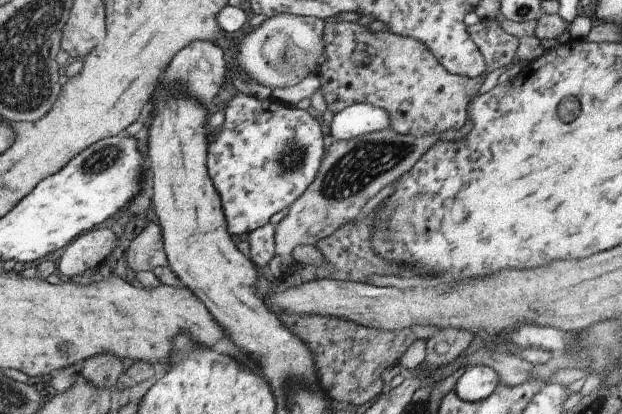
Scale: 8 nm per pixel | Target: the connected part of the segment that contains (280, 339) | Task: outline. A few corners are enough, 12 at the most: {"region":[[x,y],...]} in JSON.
{"region":[[159,91],[149,199],[173,274],[273,396],[307,342],[255,291],[206,169],[201,101]]}

